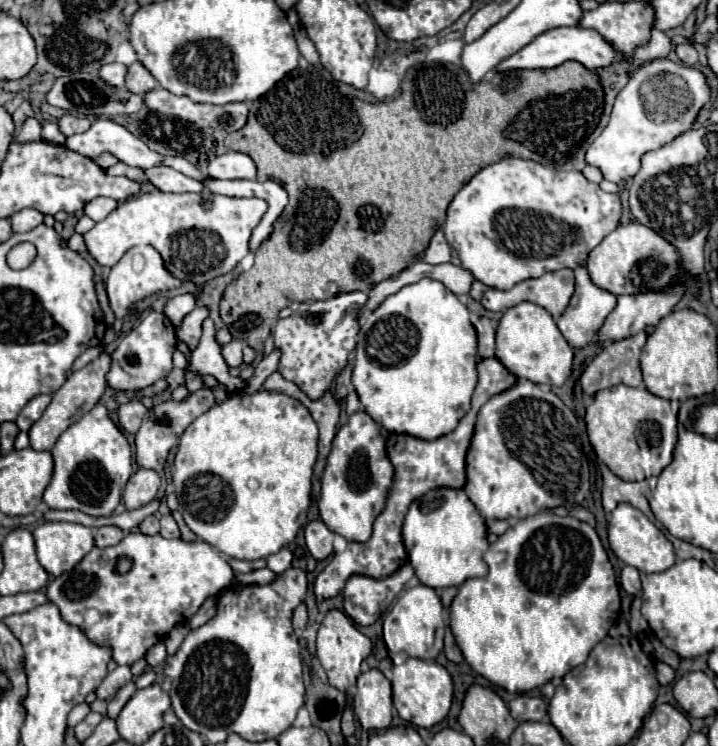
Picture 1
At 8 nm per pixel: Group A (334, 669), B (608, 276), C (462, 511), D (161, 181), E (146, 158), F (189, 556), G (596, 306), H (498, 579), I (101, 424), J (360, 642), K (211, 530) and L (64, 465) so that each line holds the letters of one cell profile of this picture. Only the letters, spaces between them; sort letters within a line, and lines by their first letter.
A J
B
C
D
E
F
G
H
I L
K

